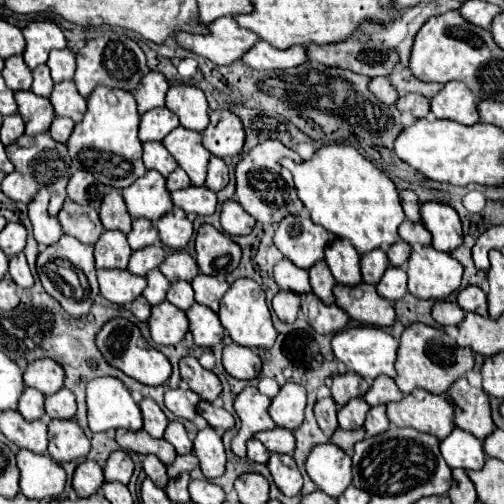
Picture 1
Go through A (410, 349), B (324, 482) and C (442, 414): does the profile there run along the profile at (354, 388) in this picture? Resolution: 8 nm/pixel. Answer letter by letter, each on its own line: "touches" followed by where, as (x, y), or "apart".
A: apart
B: apart
C: apart

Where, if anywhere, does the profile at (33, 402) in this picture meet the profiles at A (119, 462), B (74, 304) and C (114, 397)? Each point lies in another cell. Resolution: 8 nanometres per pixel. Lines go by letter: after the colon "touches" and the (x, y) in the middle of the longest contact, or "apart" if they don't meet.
A: apart
B: apart
C: apart

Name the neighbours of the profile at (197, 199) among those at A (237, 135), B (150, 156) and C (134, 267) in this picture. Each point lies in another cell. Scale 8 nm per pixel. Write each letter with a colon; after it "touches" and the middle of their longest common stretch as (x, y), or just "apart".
A: apart
B: apart
C: apart

